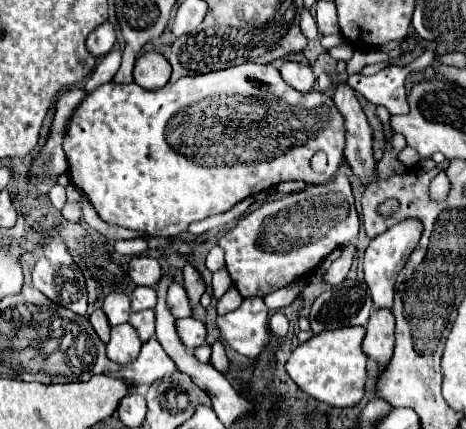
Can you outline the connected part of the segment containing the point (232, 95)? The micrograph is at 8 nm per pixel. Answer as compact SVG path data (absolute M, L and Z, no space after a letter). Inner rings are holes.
M254 62L202 76L186 76L158 90L108 82L86 94L74 110L64 136L70 178L94 204L100 218L108 224L164 238L178 236L192 222L222 214L240 200L280 182L302 180L306 184L324 184L332 180L346 160L344 144L346 126L330 96L316 90L298 92L282 80L274 64ZM318 150L328 154L324 174L310 170L310 158Z

